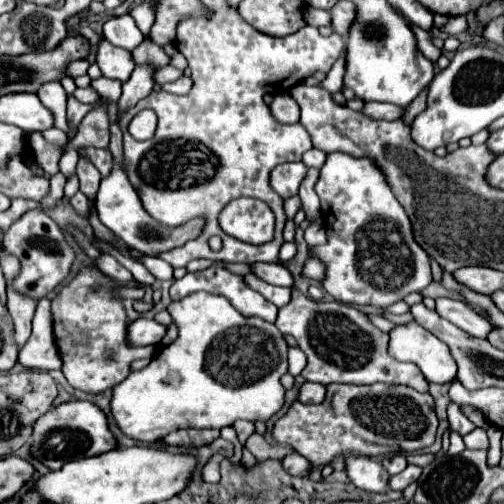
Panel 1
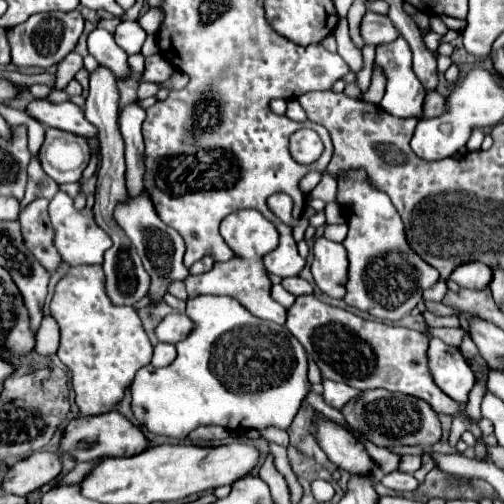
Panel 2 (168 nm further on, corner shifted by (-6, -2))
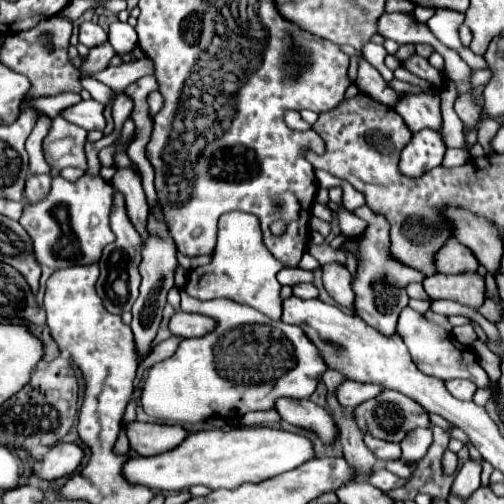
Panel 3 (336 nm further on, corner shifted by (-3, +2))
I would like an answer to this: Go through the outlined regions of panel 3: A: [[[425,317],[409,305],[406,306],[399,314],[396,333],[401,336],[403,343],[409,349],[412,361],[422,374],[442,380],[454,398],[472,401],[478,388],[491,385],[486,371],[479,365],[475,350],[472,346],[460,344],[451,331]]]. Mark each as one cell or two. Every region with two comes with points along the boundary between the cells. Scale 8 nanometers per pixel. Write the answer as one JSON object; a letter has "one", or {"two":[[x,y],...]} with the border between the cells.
{"A":{"two":[[444,383],[449,379],[466,378],[479,387]]}}

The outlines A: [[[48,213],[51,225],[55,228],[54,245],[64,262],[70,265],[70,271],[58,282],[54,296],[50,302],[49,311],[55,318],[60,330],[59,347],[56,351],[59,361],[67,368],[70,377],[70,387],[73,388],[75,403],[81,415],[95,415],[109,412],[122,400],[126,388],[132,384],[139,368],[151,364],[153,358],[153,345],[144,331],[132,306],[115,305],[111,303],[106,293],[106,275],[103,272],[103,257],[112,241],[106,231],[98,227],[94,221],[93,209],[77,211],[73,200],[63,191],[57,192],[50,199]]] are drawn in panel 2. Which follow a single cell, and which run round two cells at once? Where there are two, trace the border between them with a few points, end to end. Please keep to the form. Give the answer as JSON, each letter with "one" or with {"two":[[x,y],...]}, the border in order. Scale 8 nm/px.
{"A":{"two":[[102,265],[94,263],[70,267]]}}

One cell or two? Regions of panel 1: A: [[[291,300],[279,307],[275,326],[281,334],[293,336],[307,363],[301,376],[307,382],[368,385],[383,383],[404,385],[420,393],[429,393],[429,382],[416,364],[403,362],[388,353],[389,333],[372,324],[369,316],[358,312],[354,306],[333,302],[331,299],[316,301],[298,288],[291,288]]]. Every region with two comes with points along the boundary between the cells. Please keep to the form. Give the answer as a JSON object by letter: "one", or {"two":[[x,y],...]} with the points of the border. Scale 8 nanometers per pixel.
{"A":"one"}

